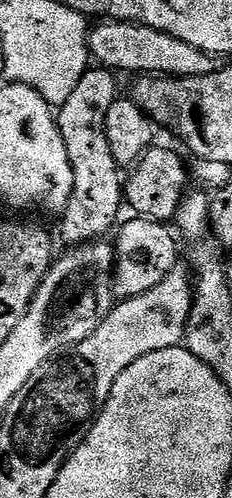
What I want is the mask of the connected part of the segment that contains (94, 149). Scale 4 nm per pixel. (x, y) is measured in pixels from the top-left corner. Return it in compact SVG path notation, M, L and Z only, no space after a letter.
M101 66L91 67L84 74L84 78L76 82L76 90L72 90L68 102L61 104L56 112L58 129L64 138L64 146L68 146L68 162L72 162L72 198L68 198L68 206L60 214L62 240L66 246L89 244L103 239L107 235L105 232L119 223L118 211L124 208L124 176L116 158L112 158L112 146L108 146L108 130L106 129L108 109L120 96L118 84L114 80L117 80L115 73Z

